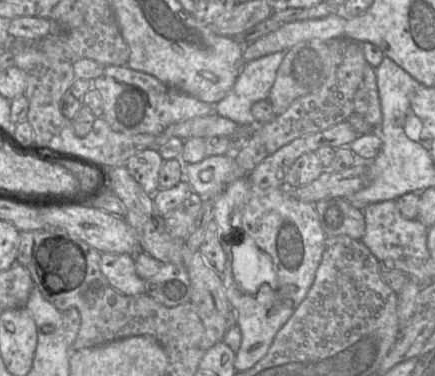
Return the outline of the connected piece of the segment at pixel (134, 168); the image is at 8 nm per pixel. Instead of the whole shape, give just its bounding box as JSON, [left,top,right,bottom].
[126,148,163,195]

